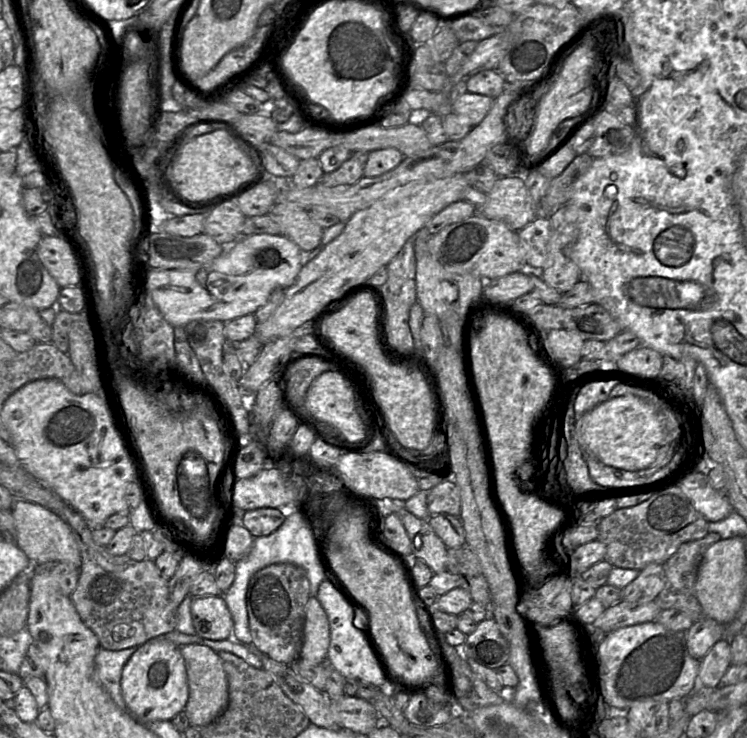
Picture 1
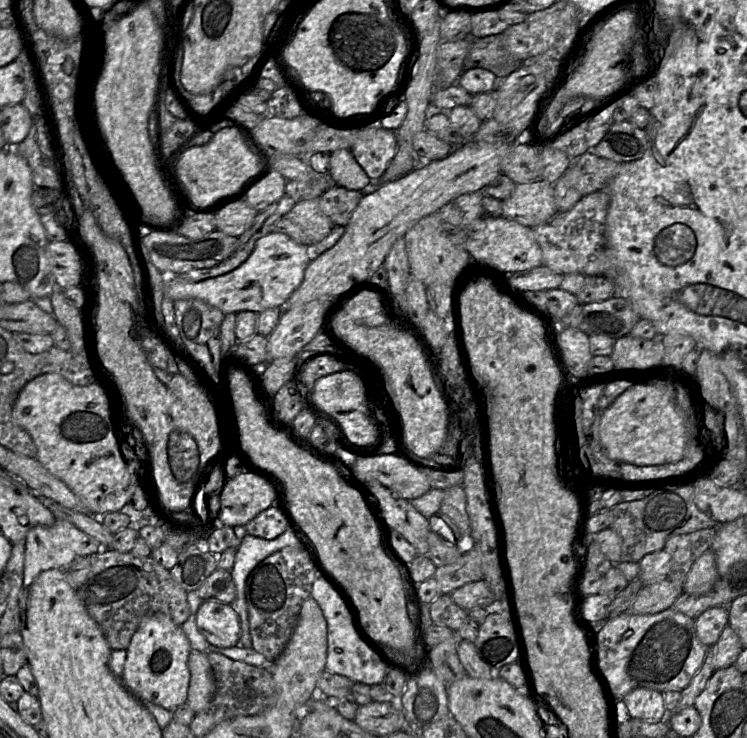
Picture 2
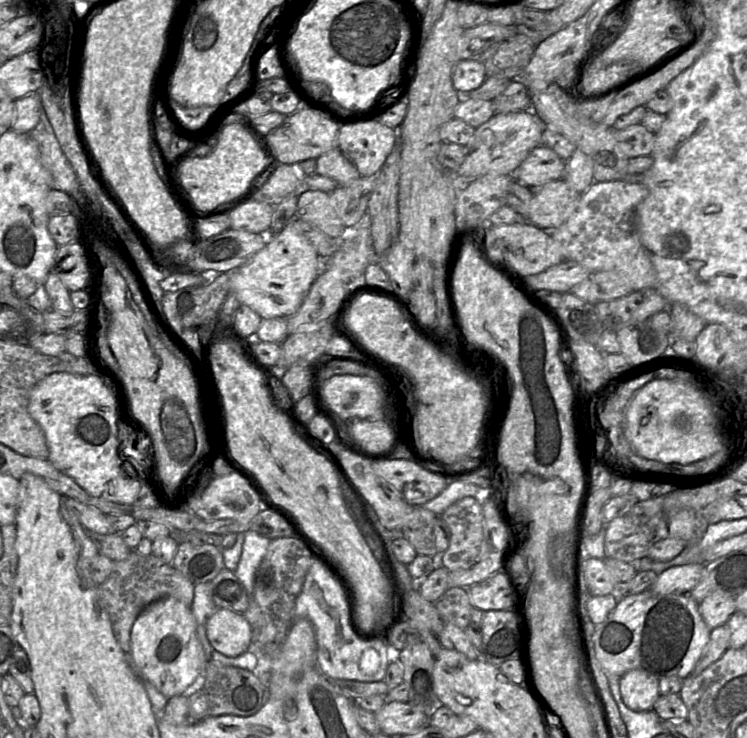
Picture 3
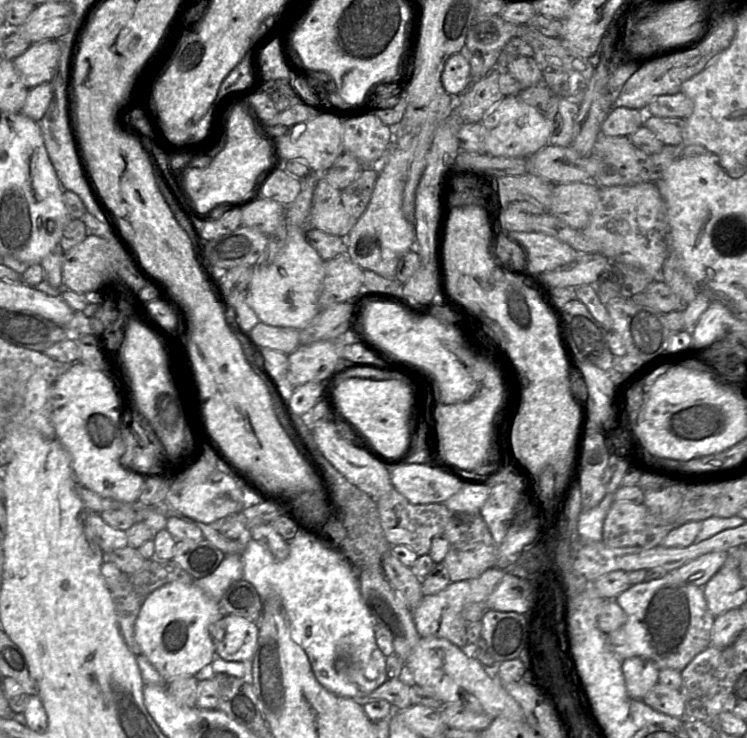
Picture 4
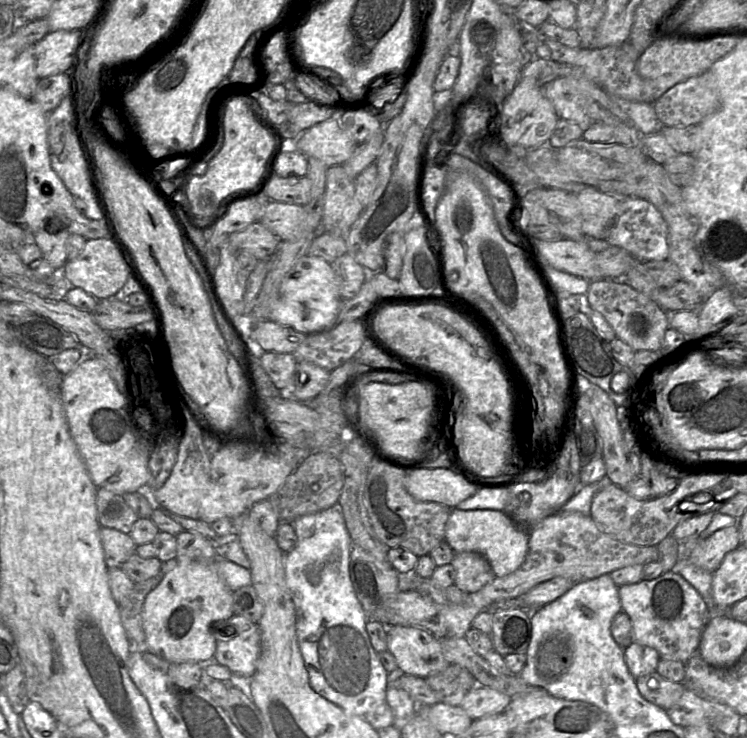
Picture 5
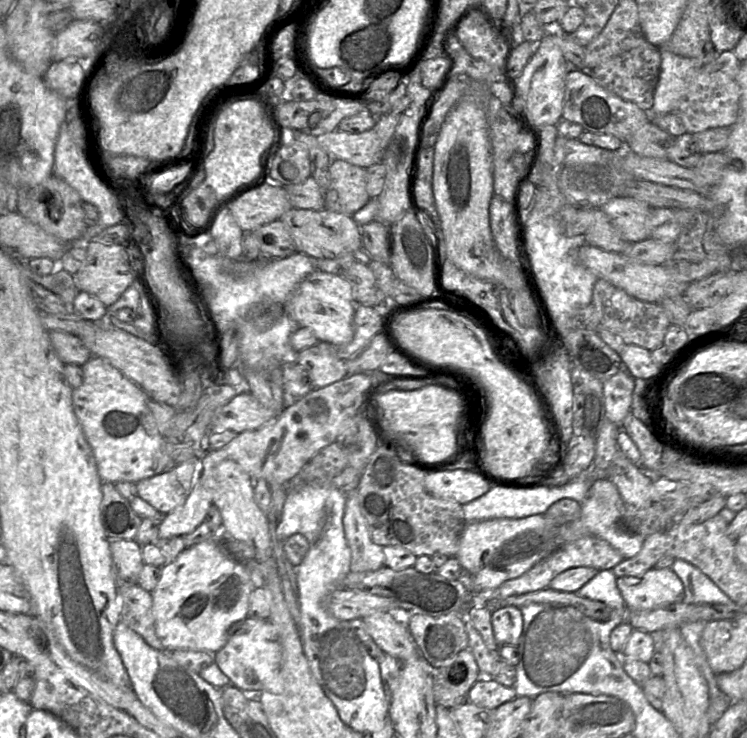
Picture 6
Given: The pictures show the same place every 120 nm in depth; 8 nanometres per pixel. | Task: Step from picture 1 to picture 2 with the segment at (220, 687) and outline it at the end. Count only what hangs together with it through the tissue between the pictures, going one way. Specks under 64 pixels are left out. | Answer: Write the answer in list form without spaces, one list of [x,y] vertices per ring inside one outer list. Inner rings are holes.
[[[191,650],[188,668],[190,684],[186,703],[198,714],[209,705],[215,692],[213,671],[207,653]]]

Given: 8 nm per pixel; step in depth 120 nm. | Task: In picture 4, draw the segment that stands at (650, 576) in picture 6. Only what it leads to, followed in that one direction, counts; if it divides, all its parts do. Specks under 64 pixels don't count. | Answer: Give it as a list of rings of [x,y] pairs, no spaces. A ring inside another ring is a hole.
[[[669,573],[661,579],[631,586],[620,593],[615,601],[626,613],[627,621],[617,630],[606,634],[606,642],[622,660],[642,657],[654,662],[659,670],[672,669],[681,672],[699,653],[710,646],[716,617],[709,611],[703,588],[678,582]]]

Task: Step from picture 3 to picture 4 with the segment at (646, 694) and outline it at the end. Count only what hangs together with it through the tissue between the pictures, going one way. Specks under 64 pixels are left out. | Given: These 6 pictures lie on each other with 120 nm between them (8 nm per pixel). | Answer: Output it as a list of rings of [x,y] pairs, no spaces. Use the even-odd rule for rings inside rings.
[[[631,657],[622,661],[622,671],[629,696],[643,700],[644,696],[658,683],[659,668],[642,657]]]

